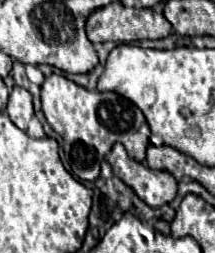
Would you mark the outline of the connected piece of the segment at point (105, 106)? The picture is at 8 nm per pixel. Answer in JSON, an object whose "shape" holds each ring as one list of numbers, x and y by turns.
{"shape":[[51,74,41,84,41,104,49,126,63,138,67,170,75,178,95,180,99,176,101,160,115,142,121,142,133,160,139,162,145,160,145,150,149,146,151,130,147,126,143,112,127,98,115,92,103,92,103,94,97,90,91,92,67,80,65,76]]}

